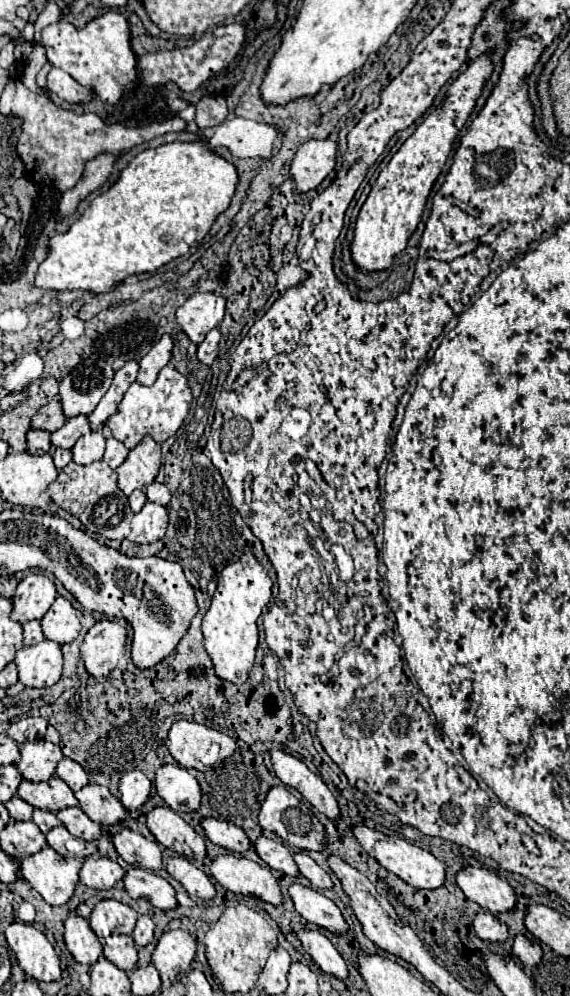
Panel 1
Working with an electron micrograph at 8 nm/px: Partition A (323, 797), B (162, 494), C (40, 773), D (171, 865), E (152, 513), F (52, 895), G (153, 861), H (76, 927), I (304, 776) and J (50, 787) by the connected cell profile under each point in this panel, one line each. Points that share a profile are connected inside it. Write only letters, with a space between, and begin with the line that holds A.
A I
B
C
D
E
F
G
H
J

